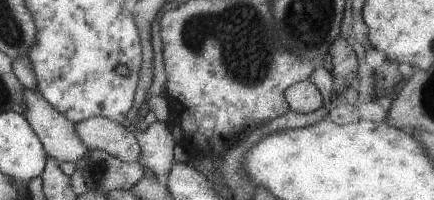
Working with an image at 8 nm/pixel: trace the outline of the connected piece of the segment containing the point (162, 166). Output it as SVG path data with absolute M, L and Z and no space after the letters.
M157 120L148 126L142 126L140 134L136 136L141 150L140 164L161 180L174 162L172 148L175 140L170 132L165 122Z

